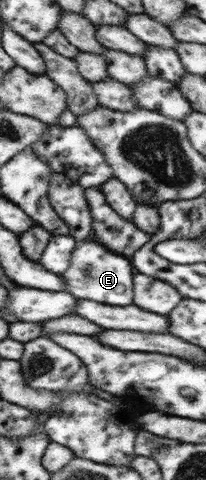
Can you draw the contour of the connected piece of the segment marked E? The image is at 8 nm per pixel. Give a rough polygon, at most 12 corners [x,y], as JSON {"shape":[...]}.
{"shape":[[98,240],[77,242],[65,290],[132,303],[132,265]]}

